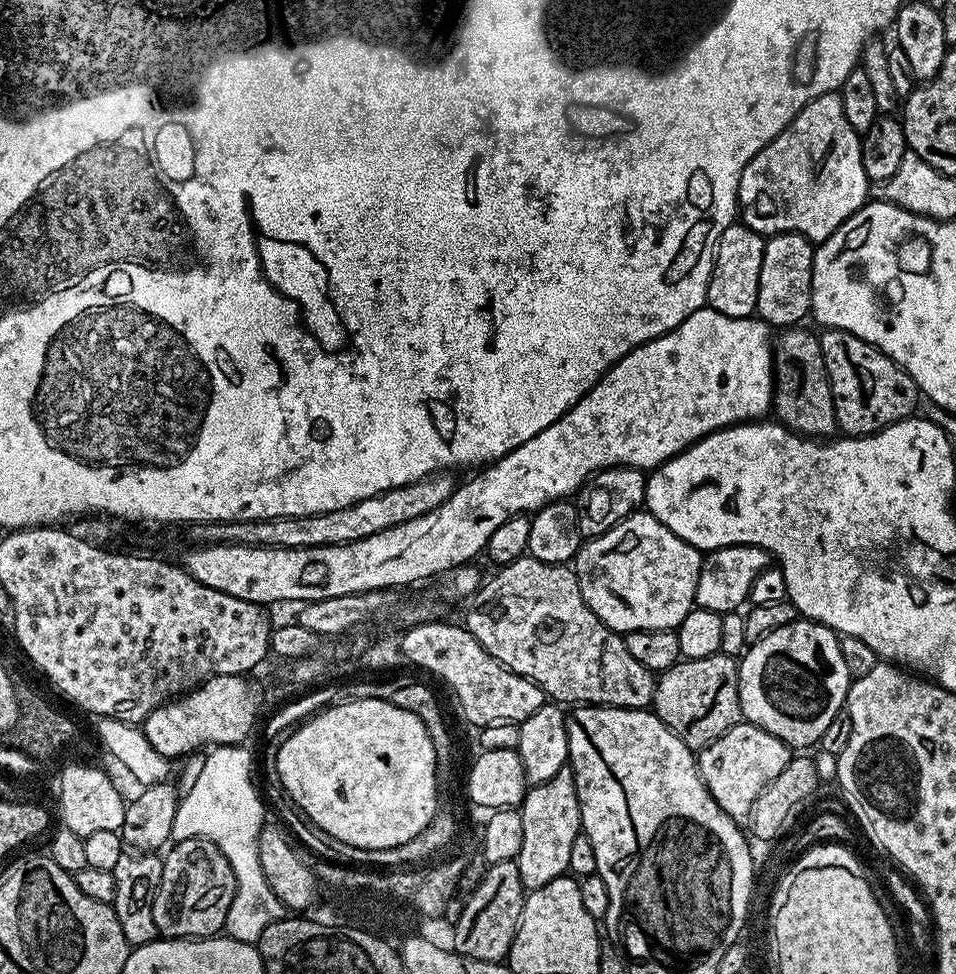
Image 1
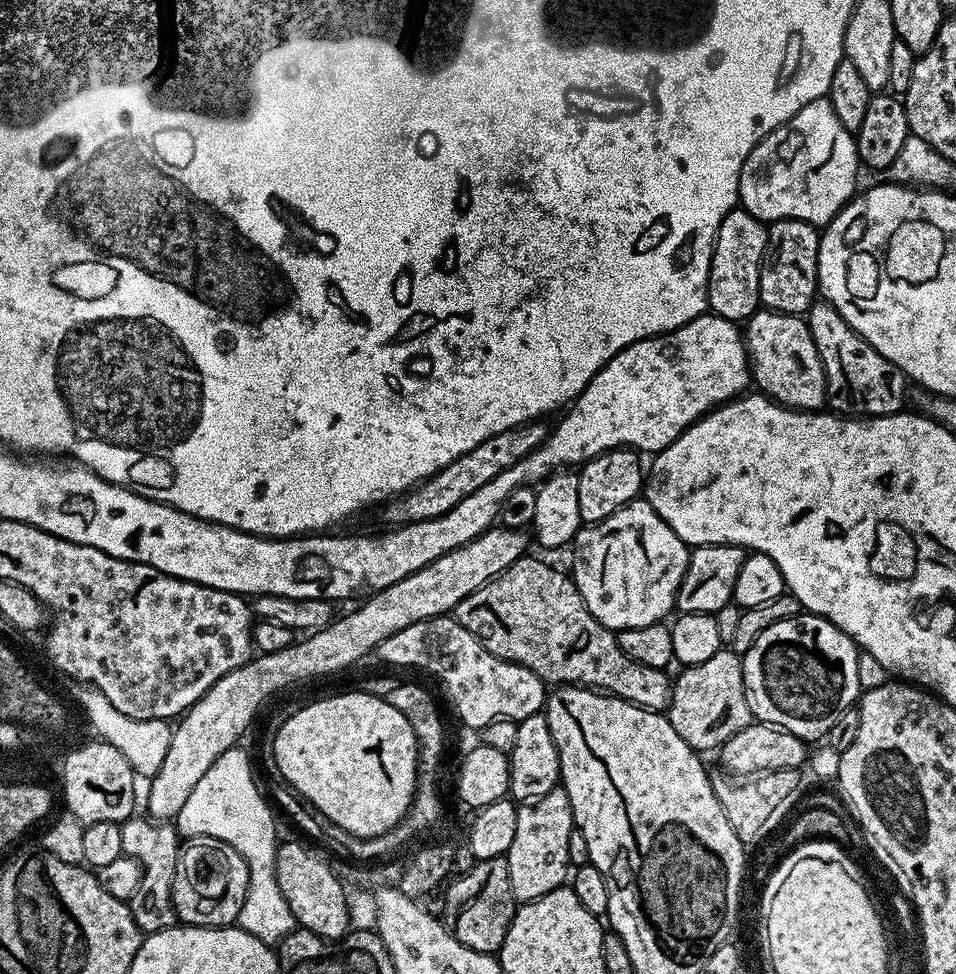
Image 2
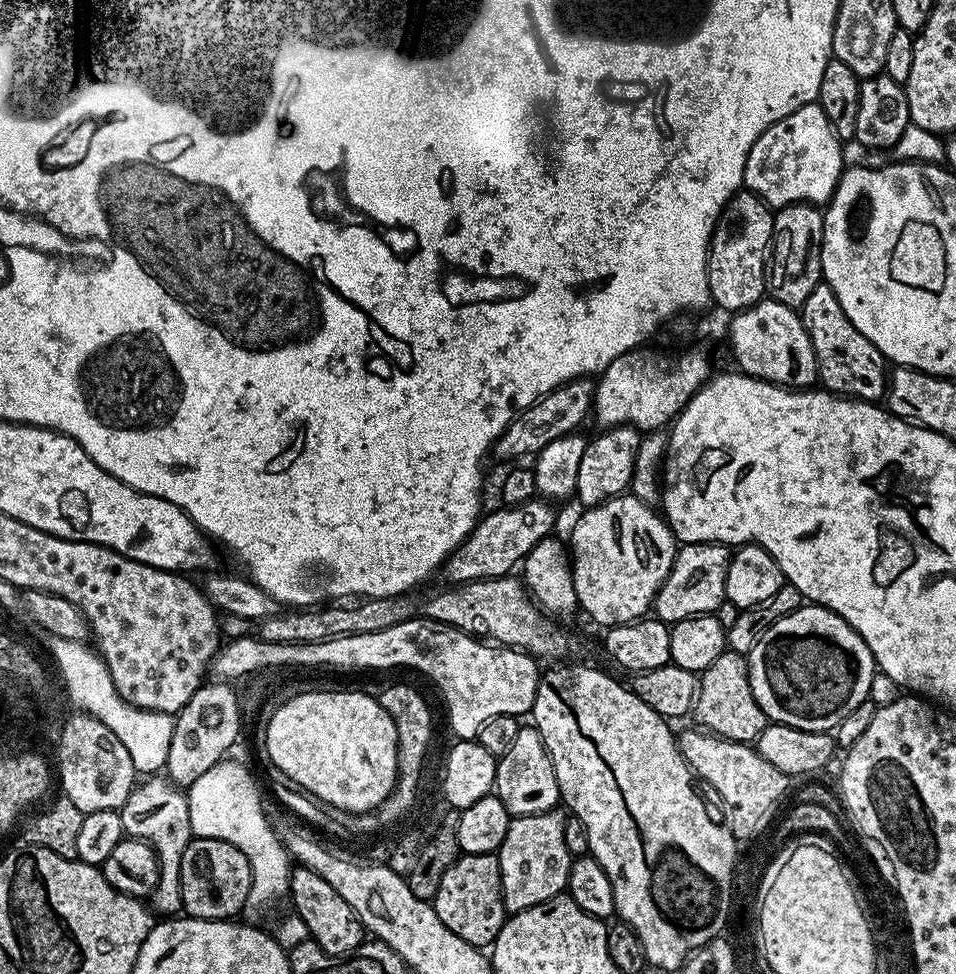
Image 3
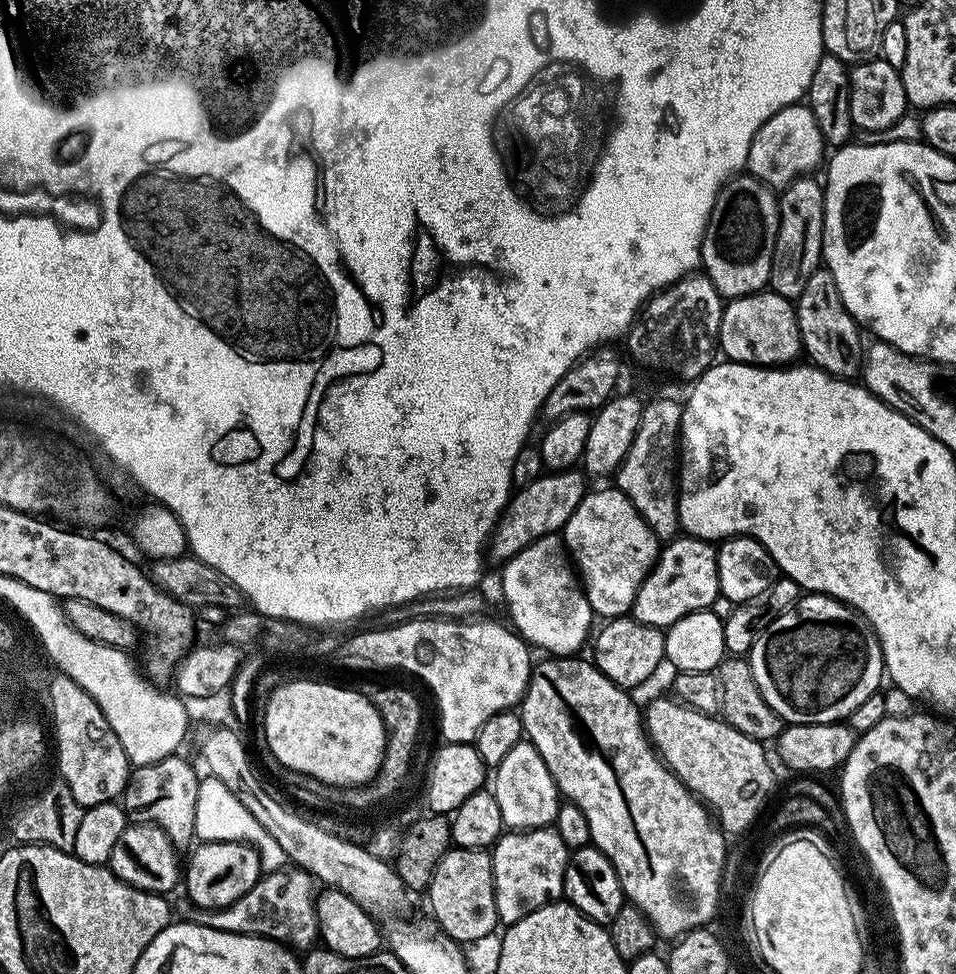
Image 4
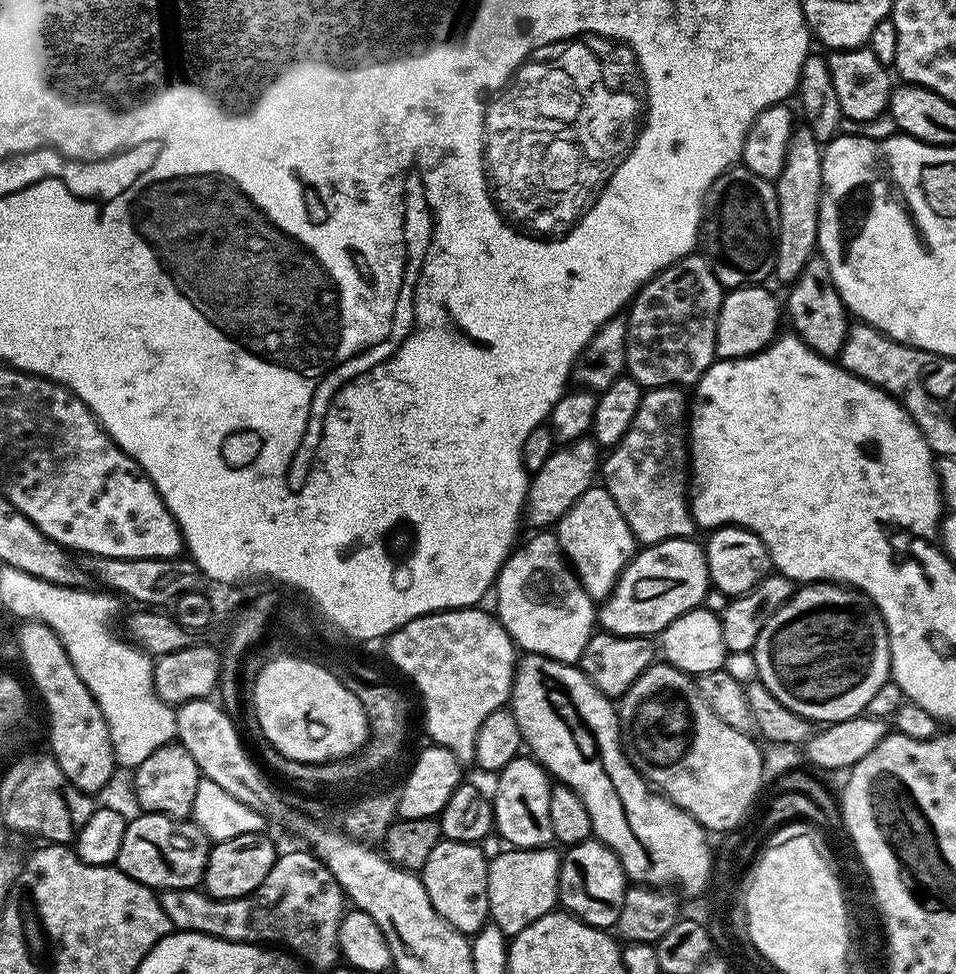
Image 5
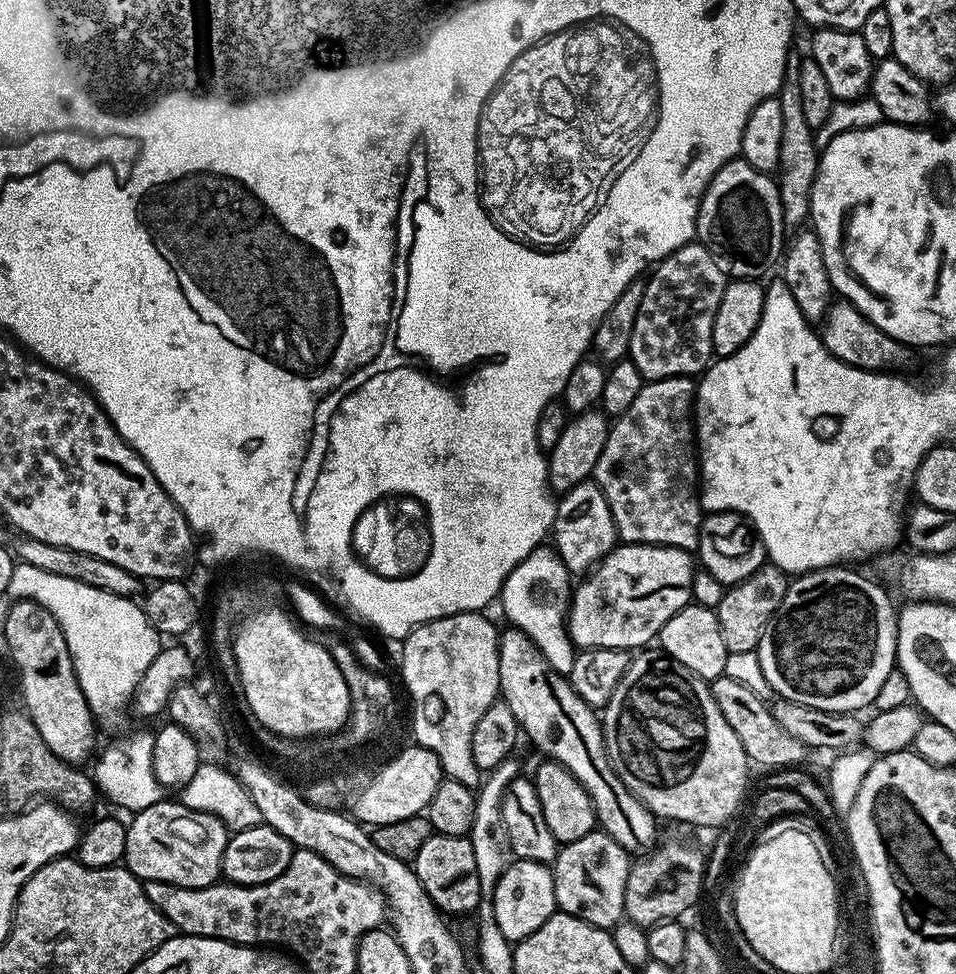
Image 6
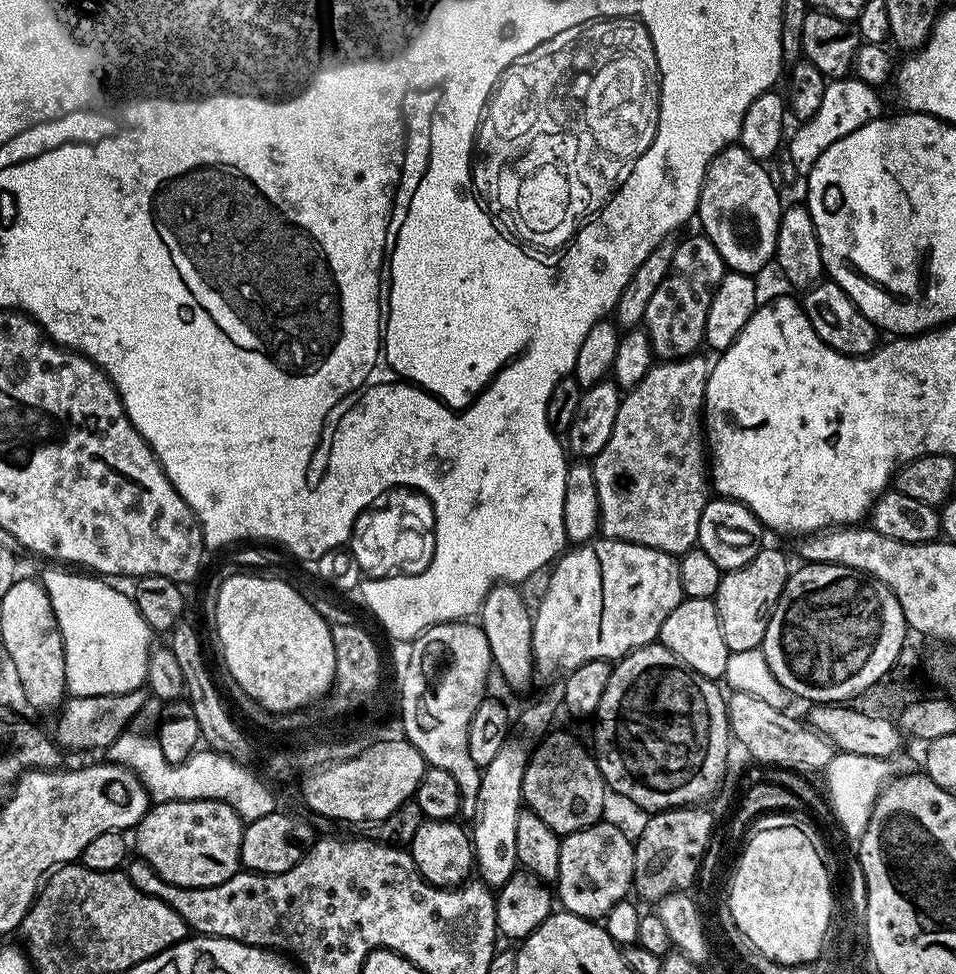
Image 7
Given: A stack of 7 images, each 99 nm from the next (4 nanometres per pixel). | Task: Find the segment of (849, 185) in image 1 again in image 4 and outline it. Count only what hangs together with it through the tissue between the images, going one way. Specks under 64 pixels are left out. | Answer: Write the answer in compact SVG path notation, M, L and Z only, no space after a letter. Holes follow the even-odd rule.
M797 102L778 110L754 134L754 142L750 142L747 171L757 180L773 190L783 190L795 180L807 177L825 159L826 145L818 130L818 122L814 122L814 114L807 103Z

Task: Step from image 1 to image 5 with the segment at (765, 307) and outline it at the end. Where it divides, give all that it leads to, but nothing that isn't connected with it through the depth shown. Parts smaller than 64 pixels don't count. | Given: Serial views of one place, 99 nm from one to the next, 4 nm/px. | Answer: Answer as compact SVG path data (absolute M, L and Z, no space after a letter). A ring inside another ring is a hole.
M800 126L792 133L792 141L786 152L786 162L782 166L779 176L774 183L776 185L776 197L778 198L778 250L776 251L775 279L780 279L784 286L791 286L802 274L806 262L817 255L818 252L818 222L820 221L820 195L824 189L822 182L822 151L821 141L814 138L814 134L807 126Z

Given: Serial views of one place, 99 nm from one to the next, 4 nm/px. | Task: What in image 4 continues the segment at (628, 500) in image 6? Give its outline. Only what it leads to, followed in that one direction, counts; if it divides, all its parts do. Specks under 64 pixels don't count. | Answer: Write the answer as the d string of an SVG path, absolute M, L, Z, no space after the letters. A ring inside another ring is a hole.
M652 400L642 407L642 418L638 422L638 434L634 434L634 442L630 442L630 450L626 450L626 458L620 463L619 470L614 474L615 487L619 488L626 498L638 510L638 514L650 526L650 530L656 539L667 542L681 531L680 515L678 514L678 502L680 501L680 489L678 487L678 449L680 446L680 419L684 409L681 401L676 400Z

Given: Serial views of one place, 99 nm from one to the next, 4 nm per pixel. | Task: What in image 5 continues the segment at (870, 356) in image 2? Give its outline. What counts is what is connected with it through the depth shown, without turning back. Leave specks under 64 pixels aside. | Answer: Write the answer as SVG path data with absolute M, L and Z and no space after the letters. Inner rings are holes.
M819 254L812 256L787 292L786 316L792 319L791 331L820 356L839 357L844 343L848 341L850 313L838 294L838 286L834 286L834 278L830 278L830 266L826 266L826 258Z

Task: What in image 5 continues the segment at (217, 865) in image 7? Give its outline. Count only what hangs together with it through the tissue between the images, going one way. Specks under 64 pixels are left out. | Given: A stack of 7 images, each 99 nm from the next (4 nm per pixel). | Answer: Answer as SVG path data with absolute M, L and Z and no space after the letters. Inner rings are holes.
M145 812L128 820L115 867L153 890L194 888L203 881L209 847L208 837L195 823L181 822L157 812Z

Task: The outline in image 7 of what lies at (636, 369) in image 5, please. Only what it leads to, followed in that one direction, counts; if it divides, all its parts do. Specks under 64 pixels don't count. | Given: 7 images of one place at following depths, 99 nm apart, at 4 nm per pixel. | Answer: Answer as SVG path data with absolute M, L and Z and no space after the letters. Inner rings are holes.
M703 234L688 236L677 243L674 262L670 262L670 274L662 278L654 298L646 305L642 325L650 338L653 357L661 361L679 360L681 356L695 356L704 344L706 314L710 314L710 302L718 290L726 271L722 254Z

